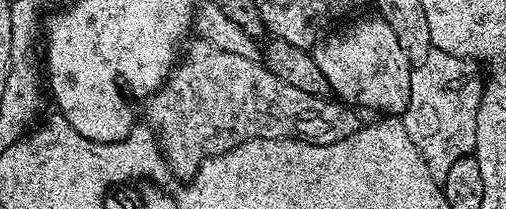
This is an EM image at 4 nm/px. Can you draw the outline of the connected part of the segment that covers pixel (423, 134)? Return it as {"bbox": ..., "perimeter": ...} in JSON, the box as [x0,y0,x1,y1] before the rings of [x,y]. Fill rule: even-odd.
{"bbox":[400,49,483,181],"perimeter":[[[436,49],[429,51],[423,65],[414,67],[411,73],[411,101],[400,119],[438,181],[444,181],[459,157],[476,152],[477,110],[482,90],[483,71],[474,60]]]}

